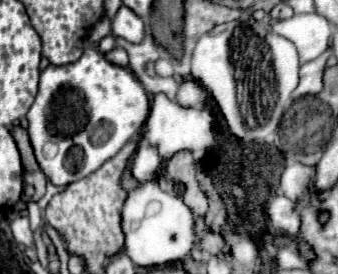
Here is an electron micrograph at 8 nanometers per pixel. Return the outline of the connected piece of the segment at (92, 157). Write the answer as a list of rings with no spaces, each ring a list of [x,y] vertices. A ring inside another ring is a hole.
[[[85,48],[77,62],[65,66],[49,64],[41,72],[37,98],[27,112],[29,122],[27,132],[43,174],[49,178],[49,182],[63,188],[71,182],[89,176],[109,158],[113,158],[131,138],[135,138],[141,132],[147,116],[149,116],[149,96],[143,84],[133,76],[133,72],[129,68],[121,68],[113,62],[107,62],[99,50]]]

